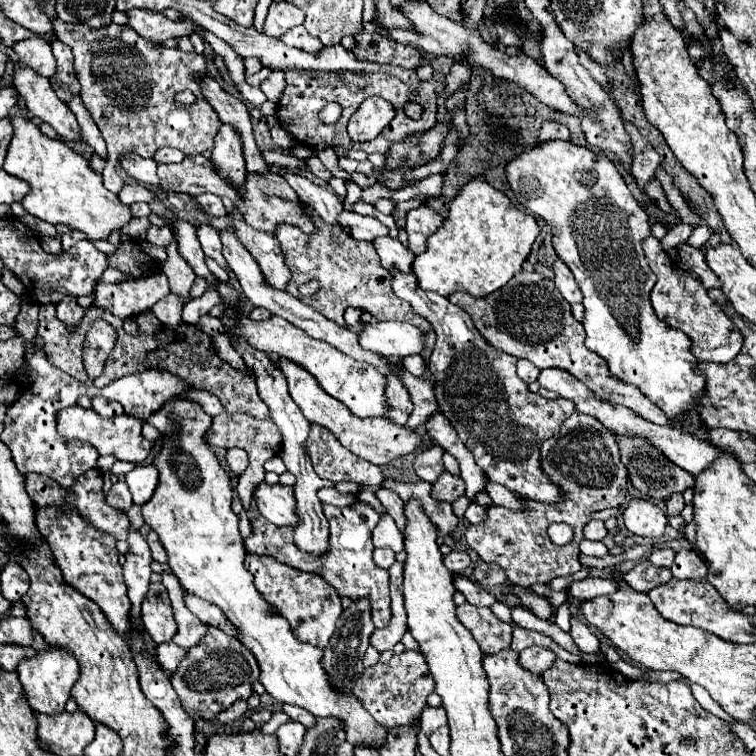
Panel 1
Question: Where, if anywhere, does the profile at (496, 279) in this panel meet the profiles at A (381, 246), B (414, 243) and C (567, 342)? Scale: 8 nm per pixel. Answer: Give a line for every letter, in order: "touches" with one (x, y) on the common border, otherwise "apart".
A: touches (411, 263)
B: touches (430, 236)
C: touches (488, 294)

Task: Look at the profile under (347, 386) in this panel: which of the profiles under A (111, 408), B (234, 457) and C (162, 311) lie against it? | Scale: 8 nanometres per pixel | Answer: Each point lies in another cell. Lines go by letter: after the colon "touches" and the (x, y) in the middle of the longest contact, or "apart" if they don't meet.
A: apart
B: apart
C: apart

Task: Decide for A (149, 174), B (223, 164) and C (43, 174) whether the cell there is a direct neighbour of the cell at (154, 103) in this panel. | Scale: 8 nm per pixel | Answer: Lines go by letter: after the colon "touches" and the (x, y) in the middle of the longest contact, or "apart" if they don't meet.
A: touches (129, 153)
B: touches (215, 137)
C: touches (105, 186)

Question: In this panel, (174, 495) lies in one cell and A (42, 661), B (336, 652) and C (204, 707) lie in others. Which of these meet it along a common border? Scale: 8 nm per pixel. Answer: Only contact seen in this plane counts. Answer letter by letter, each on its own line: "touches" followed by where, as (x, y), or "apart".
A: apart
B: touches (329, 679)
C: touches (253, 654)

